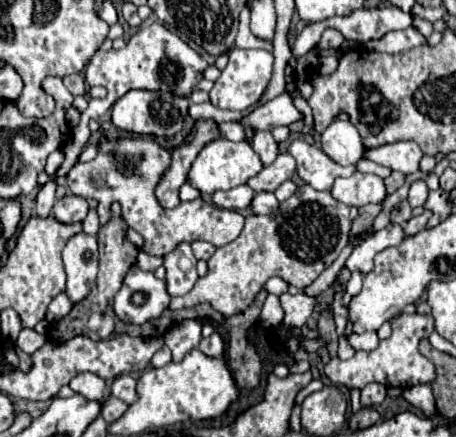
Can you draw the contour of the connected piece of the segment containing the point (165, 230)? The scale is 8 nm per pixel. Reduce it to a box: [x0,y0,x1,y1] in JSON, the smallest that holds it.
[68,138,244,256]

